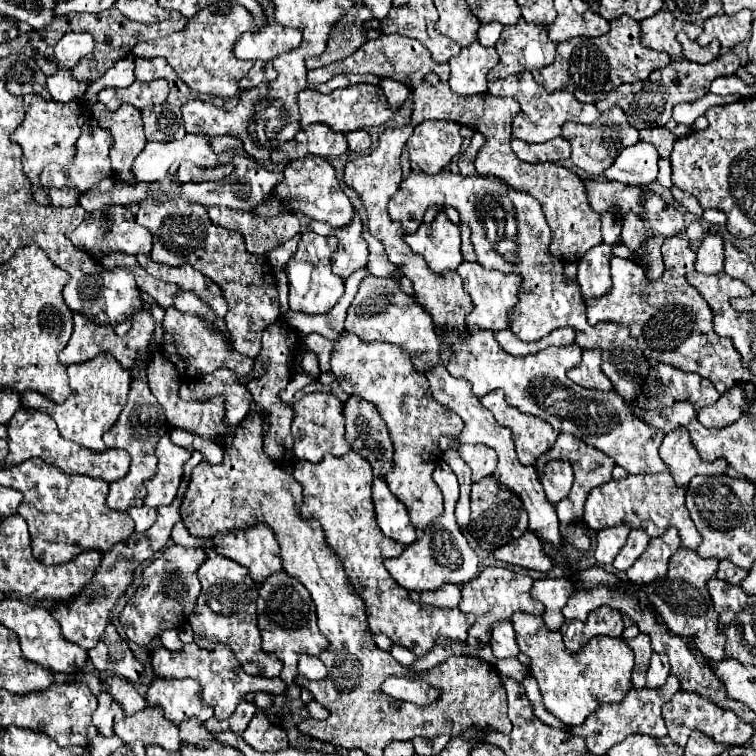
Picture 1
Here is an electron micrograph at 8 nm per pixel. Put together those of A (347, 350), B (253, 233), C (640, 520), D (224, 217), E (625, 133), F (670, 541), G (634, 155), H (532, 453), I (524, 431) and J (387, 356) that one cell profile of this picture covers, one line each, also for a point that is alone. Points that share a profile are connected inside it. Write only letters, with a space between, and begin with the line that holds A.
A J
B D
C
E
F
G
H I

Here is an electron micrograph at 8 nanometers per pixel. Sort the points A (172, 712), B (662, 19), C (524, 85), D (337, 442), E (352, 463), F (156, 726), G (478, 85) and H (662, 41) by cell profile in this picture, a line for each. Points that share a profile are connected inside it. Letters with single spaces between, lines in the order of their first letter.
A
B H
C
D
E
F
G

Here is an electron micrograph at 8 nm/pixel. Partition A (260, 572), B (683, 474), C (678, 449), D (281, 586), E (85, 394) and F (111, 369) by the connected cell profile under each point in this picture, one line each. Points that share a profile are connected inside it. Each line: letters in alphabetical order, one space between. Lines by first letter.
A
B C
D
E F

